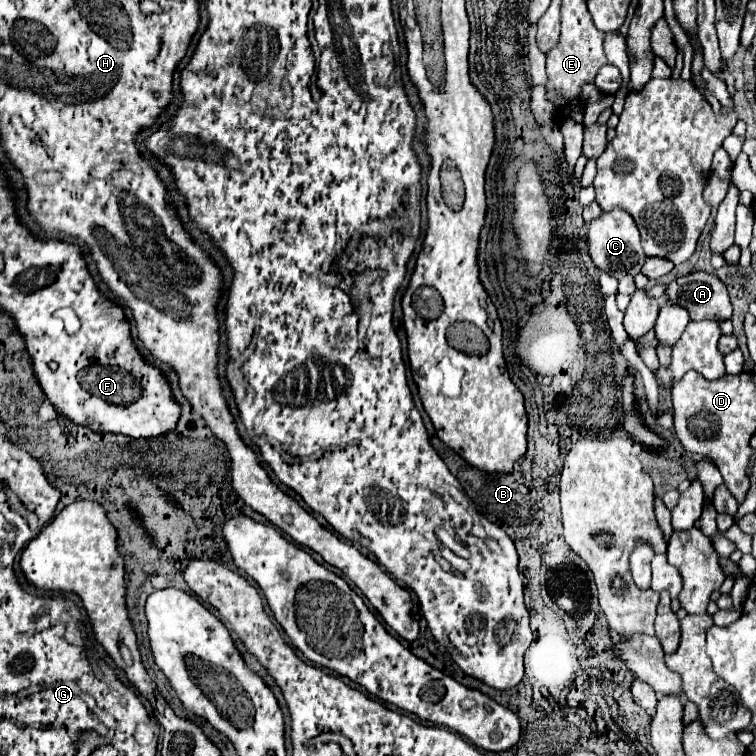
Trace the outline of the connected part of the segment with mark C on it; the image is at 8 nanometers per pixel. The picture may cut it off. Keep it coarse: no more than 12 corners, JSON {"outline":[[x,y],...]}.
{"outline":[[624,210],[588,224],[588,252],[608,274],[636,276],[646,260]]}

